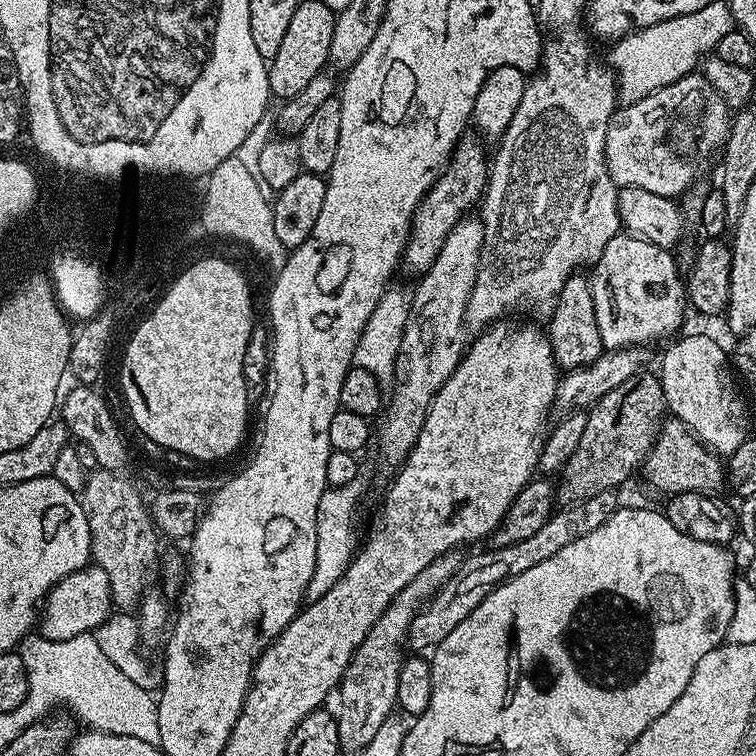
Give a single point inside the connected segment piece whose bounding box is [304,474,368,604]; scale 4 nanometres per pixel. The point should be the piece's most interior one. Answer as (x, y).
(337, 544)

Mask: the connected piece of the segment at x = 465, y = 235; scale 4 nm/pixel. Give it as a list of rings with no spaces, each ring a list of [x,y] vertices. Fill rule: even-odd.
[[[471,219],[460,220],[454,230],[450,230],[442,250],[438,250],[428,271],[419,277],[416,293],[413,291],[410,296],[408,321],[396,356],[392,396],[390,392],[384,421],[380,424],[380,456],[393,466],[408,459],[414,442],[418,442],[418,434],[422,432],[422,422],[426,422],[430,402],[438,390],[442,390],[446,378],[454,374],[466,351],[466,306],[478,278],[480,255],[484,249],[483,219]]]

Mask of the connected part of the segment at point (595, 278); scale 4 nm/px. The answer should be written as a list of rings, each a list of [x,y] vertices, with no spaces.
[[[631,234],[615,236],[606,242],[606,250],[602,250],[596,259],[590,279],[594,294],[594,318],[598,318],[598,334],[602,334],[605,349],[649,346],[663,336],[671,337],[681,331],[680,323],[684,320],[686,309],[686,284],[682,279],[681,265],[669,249],[654,246],[654,242],[646,242]]]

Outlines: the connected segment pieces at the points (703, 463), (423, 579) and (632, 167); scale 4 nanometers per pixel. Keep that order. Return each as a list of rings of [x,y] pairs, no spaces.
[[[675,418],[665,419],[660,425],[660,433],[656,436],[650,454],[644,459],[642,476],[645,476],[658,491],[663,494],[678,492],[717,491],[719,484],[726,480],[726,464],[711,448],[705,448],[701,440],[693,436],[685,424]]]
[[[453,550],[430,562],[430,566],[426,566],[426,570],[422,570],[422,574],[418,574],[418,578],[410,582],[410,586],[403,588],[390,602],[390,606],[386,606],[378,622],[374,622],[374,626],[350,658],[338,689],[340,712],[338,711],[336,721],[341,753],[359,754],[370,742],[370,738],[378,734],[382,722],[386,722],[388,717],[397,711],[398,672],[400,664],[406,659],[406,641],[410,626],[421,608],[431,600],[432,595],[444,587],[448,579],[458,571],[462,563],[460,554],[459,551]]]
[[[702,74],[683,76],[678,82],[670,82],[670,86],[662,86],[662,90],[654,90],[654,94],[642,98],[642,102],[617,107],[606,130],[606,166],[610,178],[620,188],[650,190],[650,194],[678,198],[701,179],[700,167],[723,149],[731,134],[733,119],[722,94],[718,94]]]

